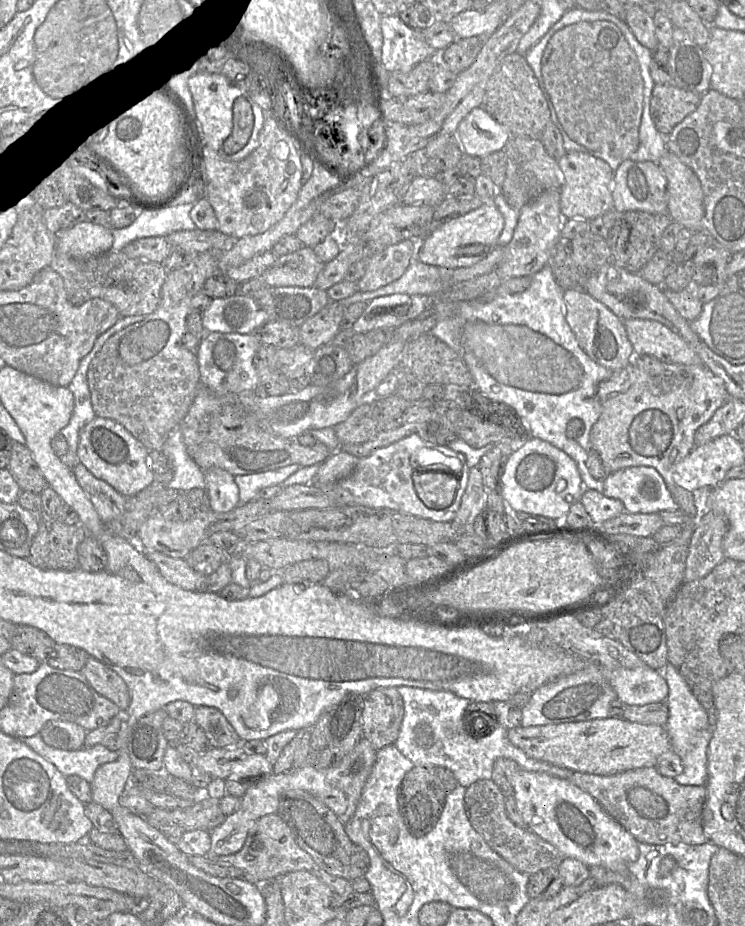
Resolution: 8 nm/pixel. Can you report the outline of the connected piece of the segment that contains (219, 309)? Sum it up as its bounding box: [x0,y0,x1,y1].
[201,295,269,334]

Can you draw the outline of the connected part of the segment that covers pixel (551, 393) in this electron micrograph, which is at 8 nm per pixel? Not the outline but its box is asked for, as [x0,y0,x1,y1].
[430,265,614,493]

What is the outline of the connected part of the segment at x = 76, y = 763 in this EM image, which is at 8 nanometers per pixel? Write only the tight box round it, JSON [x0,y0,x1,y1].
[17,733,118,784]

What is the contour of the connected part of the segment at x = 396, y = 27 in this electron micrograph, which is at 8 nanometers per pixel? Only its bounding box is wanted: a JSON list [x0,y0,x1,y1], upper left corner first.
[381,15,437,72]

